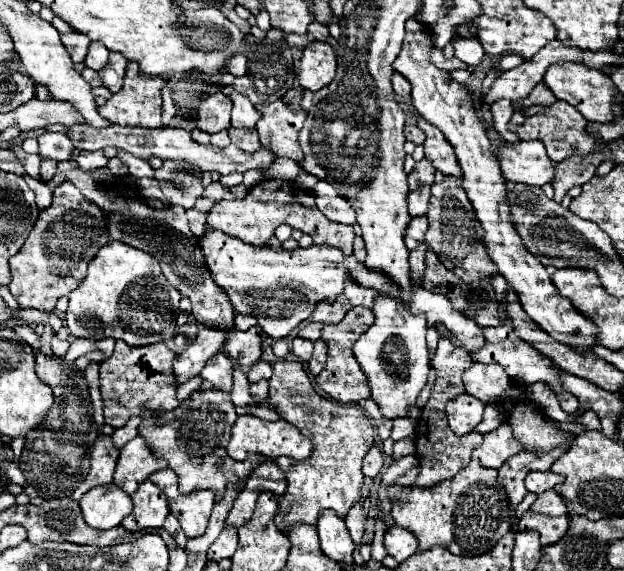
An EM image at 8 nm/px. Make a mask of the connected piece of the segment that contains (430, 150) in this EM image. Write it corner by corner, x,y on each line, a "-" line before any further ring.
418,118
418,126
420,126
420,128
424,130
424,134
426,134
424,154
426,154
426,158
432,162
432,166
434,166
436,170
440,170
442,174
450,174
450,176
462,178
462,172
460,172
460,166
458,166
454,148
452,148
450,142
446,140
446,136
444,136
438,128
434,128
428,120

